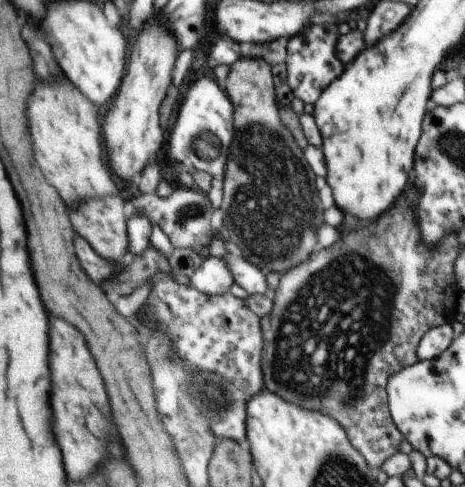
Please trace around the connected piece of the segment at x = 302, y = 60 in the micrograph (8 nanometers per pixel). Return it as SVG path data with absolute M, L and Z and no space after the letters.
M335 23L325 27L313 25L311 29L295 35L295 39L291 39L287 45L287 83L294 97L298 97L304 103L315 105L321 93L329 87L329 83L333 83L340 73L345 71L333 53L337 41L337 35L333 31L337 31Z

